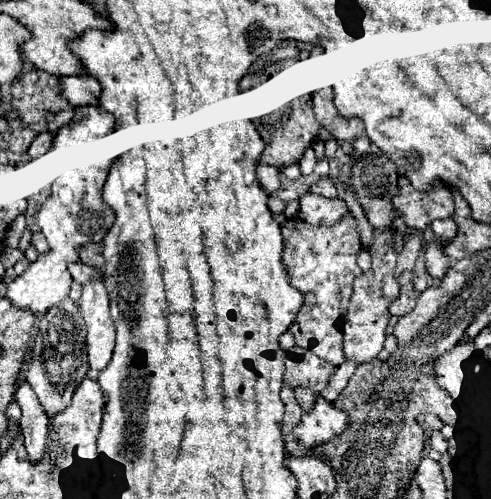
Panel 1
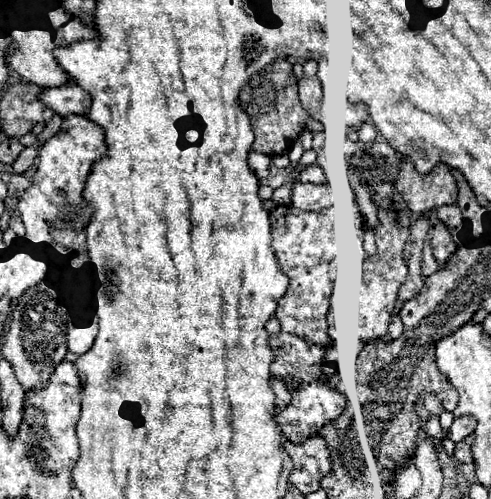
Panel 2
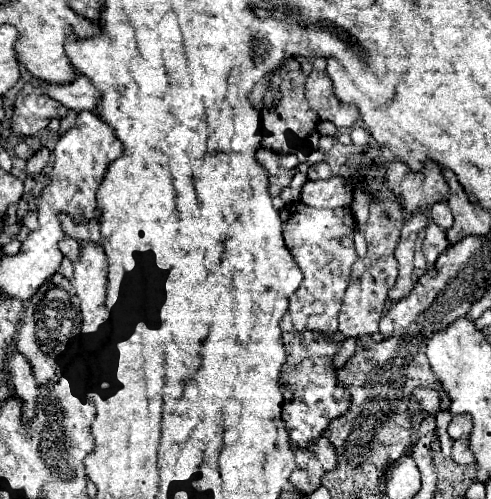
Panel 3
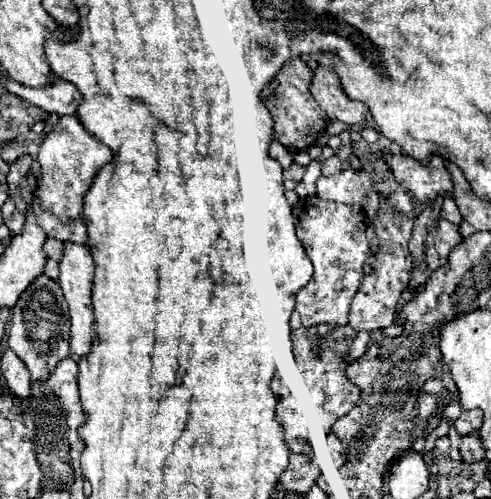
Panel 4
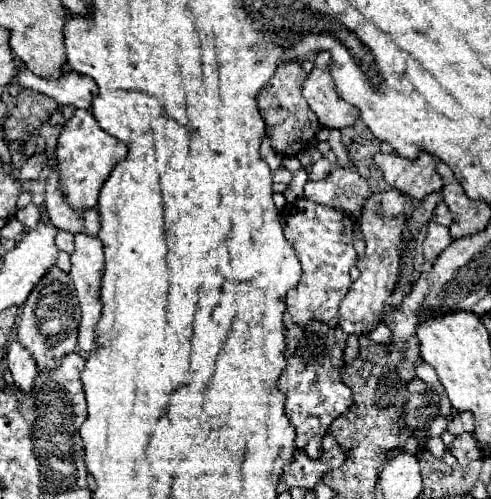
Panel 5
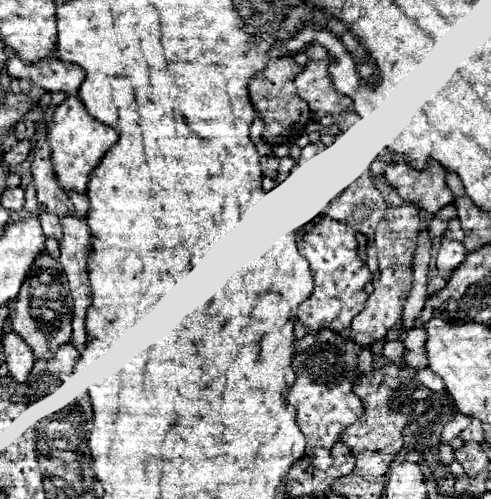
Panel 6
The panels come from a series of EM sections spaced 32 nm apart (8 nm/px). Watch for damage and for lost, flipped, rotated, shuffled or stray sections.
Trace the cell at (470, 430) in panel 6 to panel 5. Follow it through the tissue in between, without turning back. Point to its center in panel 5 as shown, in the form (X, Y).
(464, 423)

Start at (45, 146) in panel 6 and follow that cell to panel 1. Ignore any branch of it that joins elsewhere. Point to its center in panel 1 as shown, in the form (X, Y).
(93, 254)

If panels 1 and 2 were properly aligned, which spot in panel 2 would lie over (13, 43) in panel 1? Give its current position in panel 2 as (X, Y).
(2, 56)

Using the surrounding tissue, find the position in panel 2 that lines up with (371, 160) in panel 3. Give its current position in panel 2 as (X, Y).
(379, 159)

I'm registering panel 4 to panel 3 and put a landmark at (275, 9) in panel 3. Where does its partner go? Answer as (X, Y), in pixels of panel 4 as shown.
(281, 7)

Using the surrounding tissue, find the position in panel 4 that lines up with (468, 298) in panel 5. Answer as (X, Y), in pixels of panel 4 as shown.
(485, 292)

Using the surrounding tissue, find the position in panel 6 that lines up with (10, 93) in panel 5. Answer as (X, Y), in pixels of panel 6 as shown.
(1, 83)

